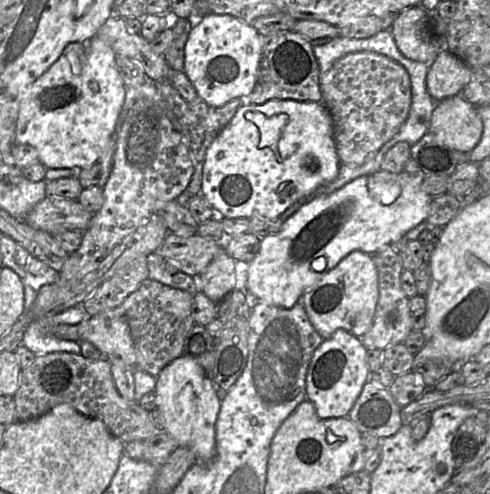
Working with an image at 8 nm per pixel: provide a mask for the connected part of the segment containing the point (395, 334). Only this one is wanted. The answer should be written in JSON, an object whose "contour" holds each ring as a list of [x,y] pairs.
{"contour":[[[390,246],[381,248],[372,255],[378,270],[379,299],[376,306],[374,321],[371,329],[360,338],[367,349],[380,349],[403,343],[408,334],[413,330],[409,298],[401,287],[400,277],[404,270],[400,254]]]}

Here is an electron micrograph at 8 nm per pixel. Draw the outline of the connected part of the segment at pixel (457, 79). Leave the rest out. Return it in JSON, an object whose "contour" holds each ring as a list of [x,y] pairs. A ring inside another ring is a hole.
{"contour":[[[442,49],[429,66],[426,85],[428,93],[436,100],[462,93],[469,83],[473,69],[459,57]]]}

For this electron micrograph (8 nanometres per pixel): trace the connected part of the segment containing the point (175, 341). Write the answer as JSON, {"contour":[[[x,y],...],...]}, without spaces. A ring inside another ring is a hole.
{"contour":[[[150,278],[122,304],[133,339],[137,369],[157,377],[161,370],[184,355],[185,340],[195,324],[192,316],[193,295]]]}

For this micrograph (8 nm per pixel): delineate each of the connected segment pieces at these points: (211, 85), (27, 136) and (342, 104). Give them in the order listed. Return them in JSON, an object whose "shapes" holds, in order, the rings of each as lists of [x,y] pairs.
{"shapes":[[[[208,14],[192,28],[185,45],[184,72],[203,101],[221,107],[234,98],[247,98],[252,93],[259,77],[262,37],[251,24],[228,14]]],[[[92,36],[83,41],[69,43],[63,50],[58,60],[43,73],[26,92],[24,99],[20,103],[18,117],[16,122],[15,140],[19,144],[28,144],[36,148],[39,155],[39,161],[47,169],[58,168],[74,168],[80,167],[87,169],[99,162],[100,156],[109,142],[110,138],[114,138],[120,114],[126,97],[126,87],[119,75],[115,63],[115,53],[105,42],[96,36]]],[[[371,51],[349,53],[338,59],[325,76],[320,92],[333,121],[337,155],[348,166],[365,164],[399,132],[412,99],[407,70],[387,56]]]]}

